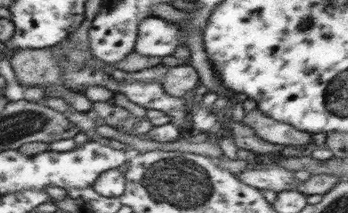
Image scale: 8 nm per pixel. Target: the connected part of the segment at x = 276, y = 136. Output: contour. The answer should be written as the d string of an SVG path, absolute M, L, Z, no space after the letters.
M258 108L246 114L242 123L254 129L260 139L276 145L306 145L312 137L311 133L303 132L291 125L264 115Z

